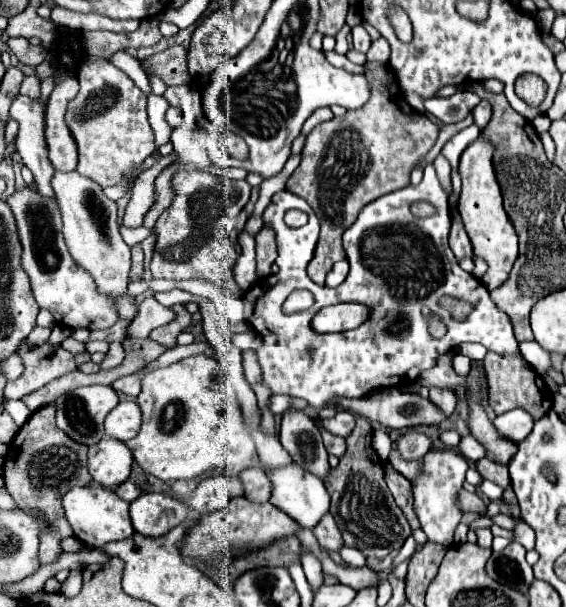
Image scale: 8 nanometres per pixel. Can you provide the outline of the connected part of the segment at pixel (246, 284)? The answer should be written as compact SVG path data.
M241 229L237 241L241 245L241 257L237 259L235 277L237 277L239 287L243 291L247 291L257 281L257 275L255 275L255 237L249 235L245 229Z

